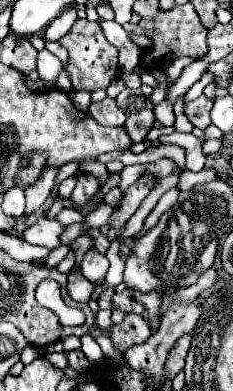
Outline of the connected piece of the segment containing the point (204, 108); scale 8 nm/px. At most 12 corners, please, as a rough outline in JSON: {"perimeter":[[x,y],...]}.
{"perimeter":[[200,96],[184,106],[196,128],[210,124],[212,102]]}

